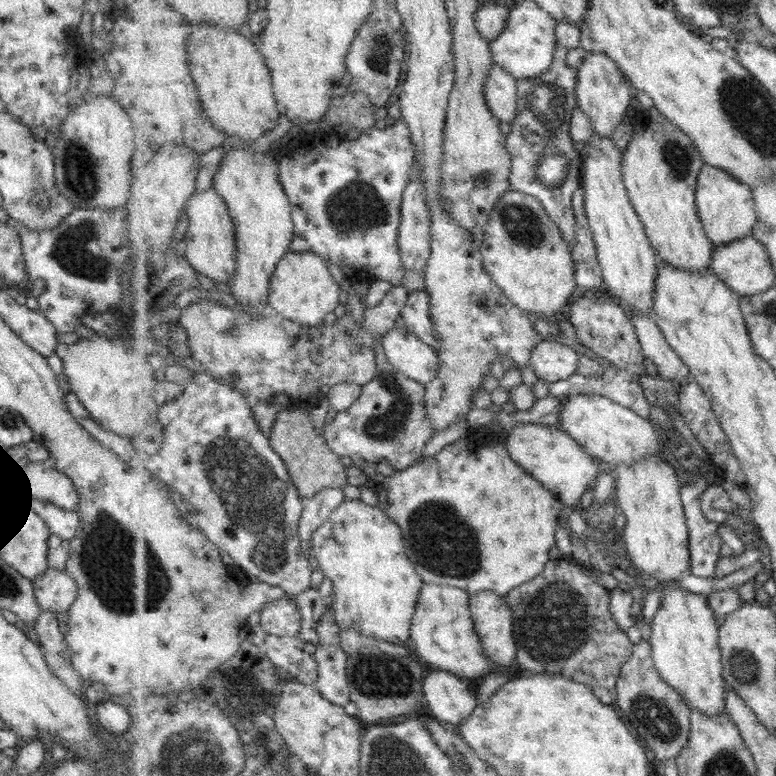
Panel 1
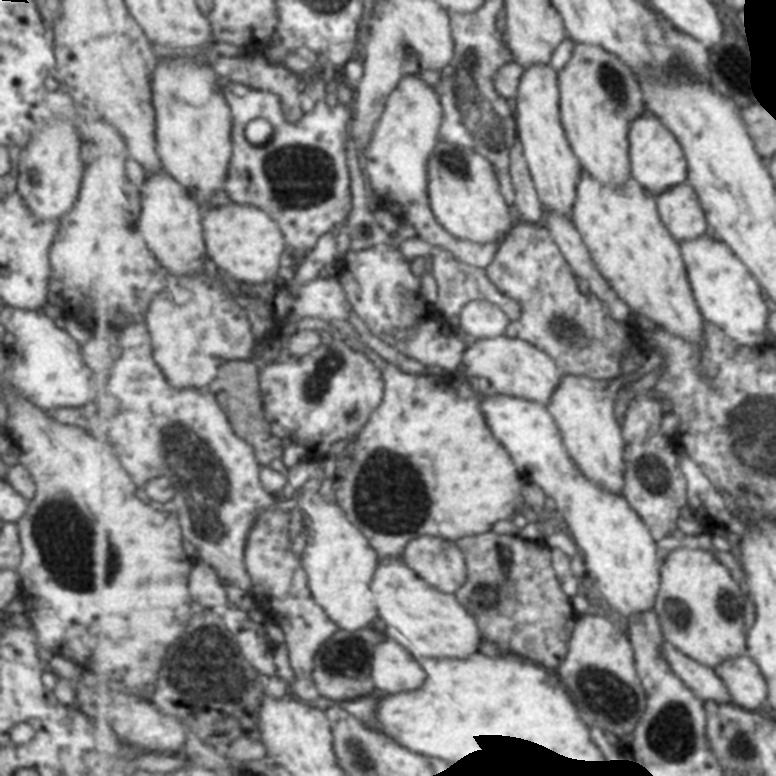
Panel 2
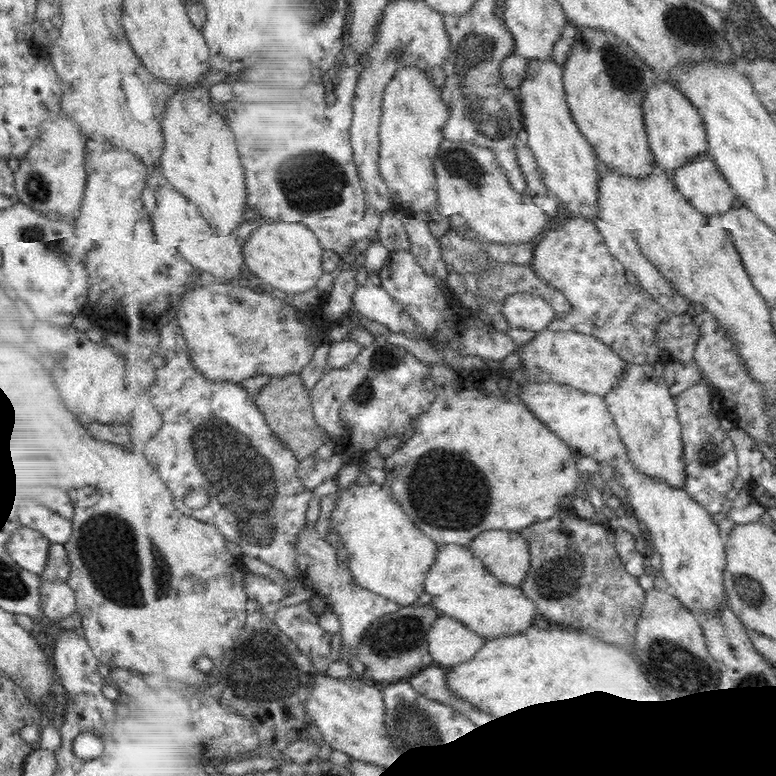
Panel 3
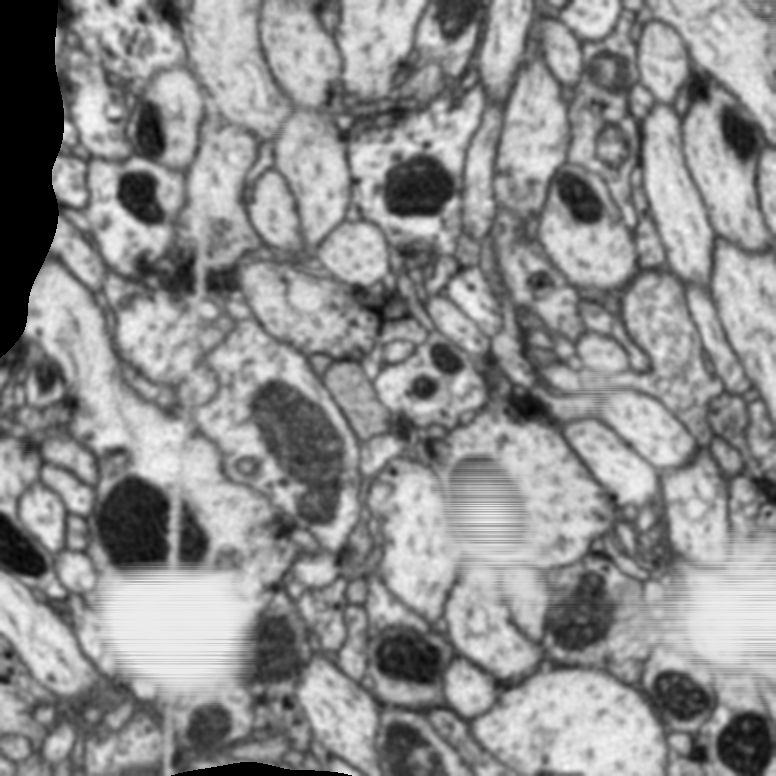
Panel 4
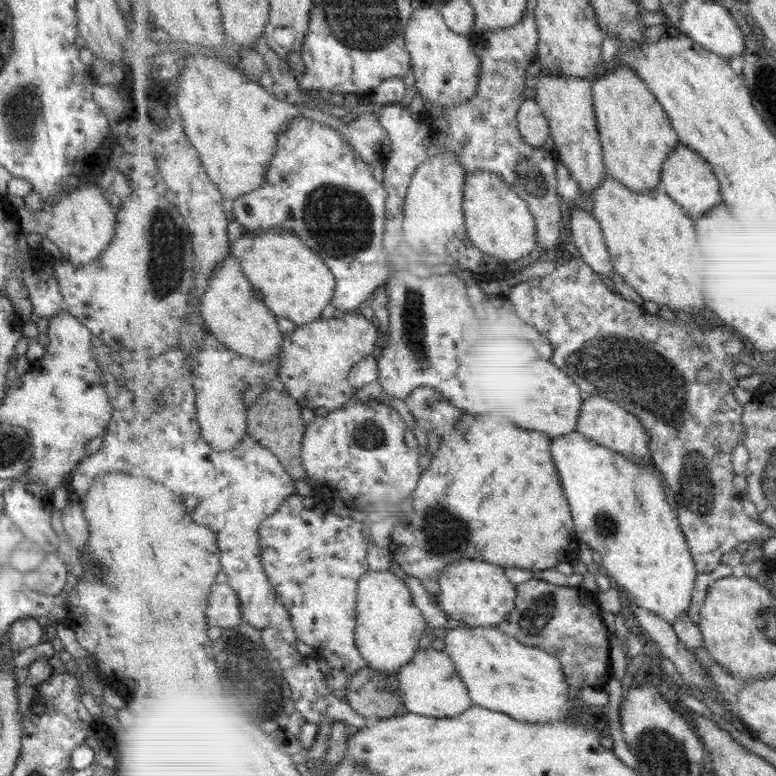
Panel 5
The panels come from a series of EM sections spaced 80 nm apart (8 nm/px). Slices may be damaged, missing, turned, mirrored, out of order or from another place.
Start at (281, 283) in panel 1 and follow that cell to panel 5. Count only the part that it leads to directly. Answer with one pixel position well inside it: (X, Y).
(296, 284)

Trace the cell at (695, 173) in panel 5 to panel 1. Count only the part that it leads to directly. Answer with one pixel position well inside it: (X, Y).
(728, 207)

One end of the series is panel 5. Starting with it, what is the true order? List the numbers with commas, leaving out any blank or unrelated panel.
5, 2, 3, 4, 1

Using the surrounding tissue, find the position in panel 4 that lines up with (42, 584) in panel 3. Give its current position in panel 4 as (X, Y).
(57, 560)

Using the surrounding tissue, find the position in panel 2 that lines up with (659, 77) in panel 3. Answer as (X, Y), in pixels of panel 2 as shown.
(654, 109)

